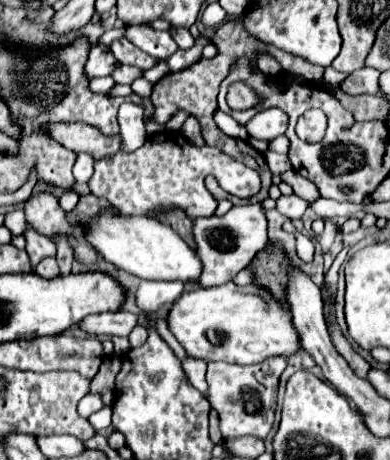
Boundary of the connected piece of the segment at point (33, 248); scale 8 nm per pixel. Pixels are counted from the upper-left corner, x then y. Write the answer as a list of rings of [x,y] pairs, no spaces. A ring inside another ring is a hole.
[[[33,228],[25,230],[25,238],[27,238],[25,250],[27,250],[29,260],[31,260],[31,272],[35,272],[35,264],[39,264],[39,260],[57,254],[57,246],[47,236],[37,234]]]

